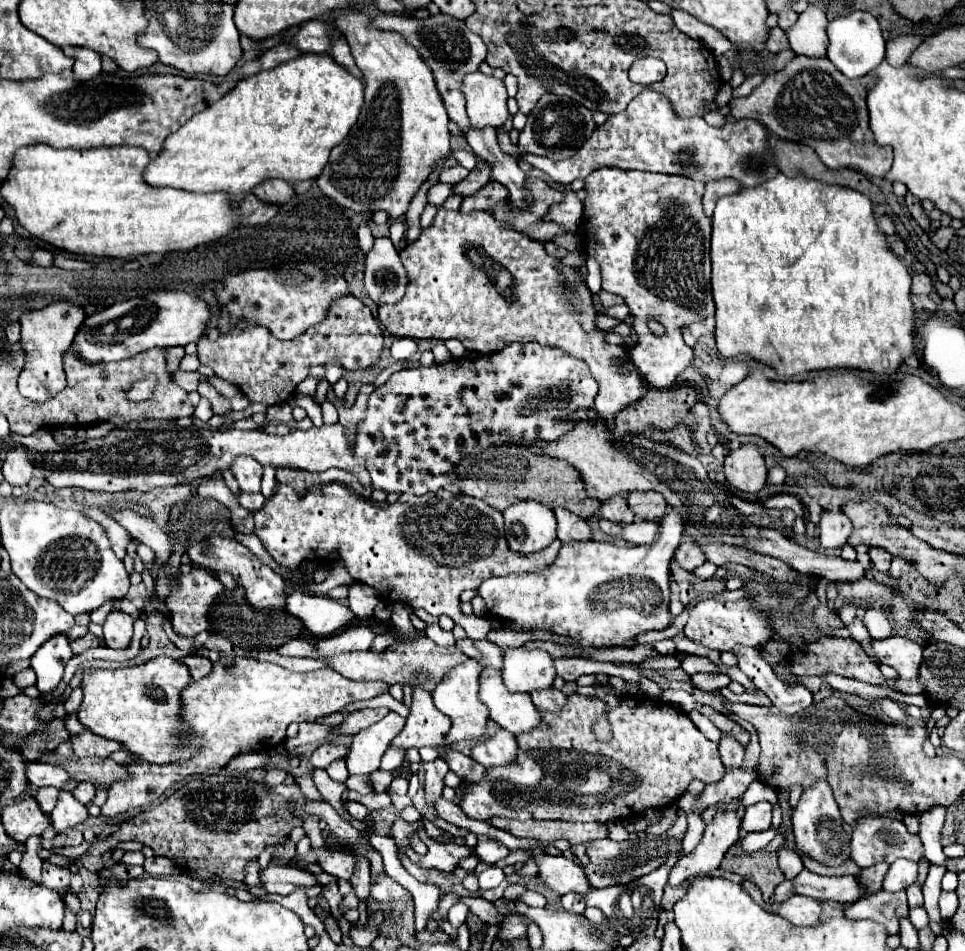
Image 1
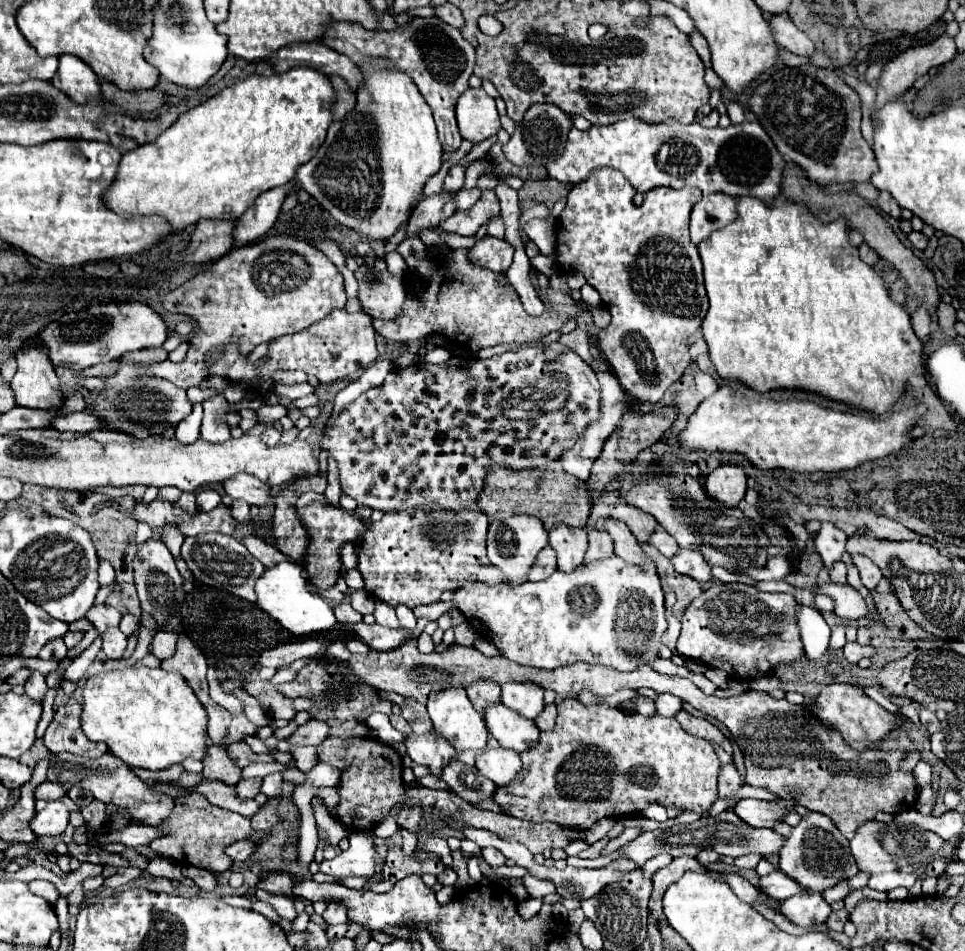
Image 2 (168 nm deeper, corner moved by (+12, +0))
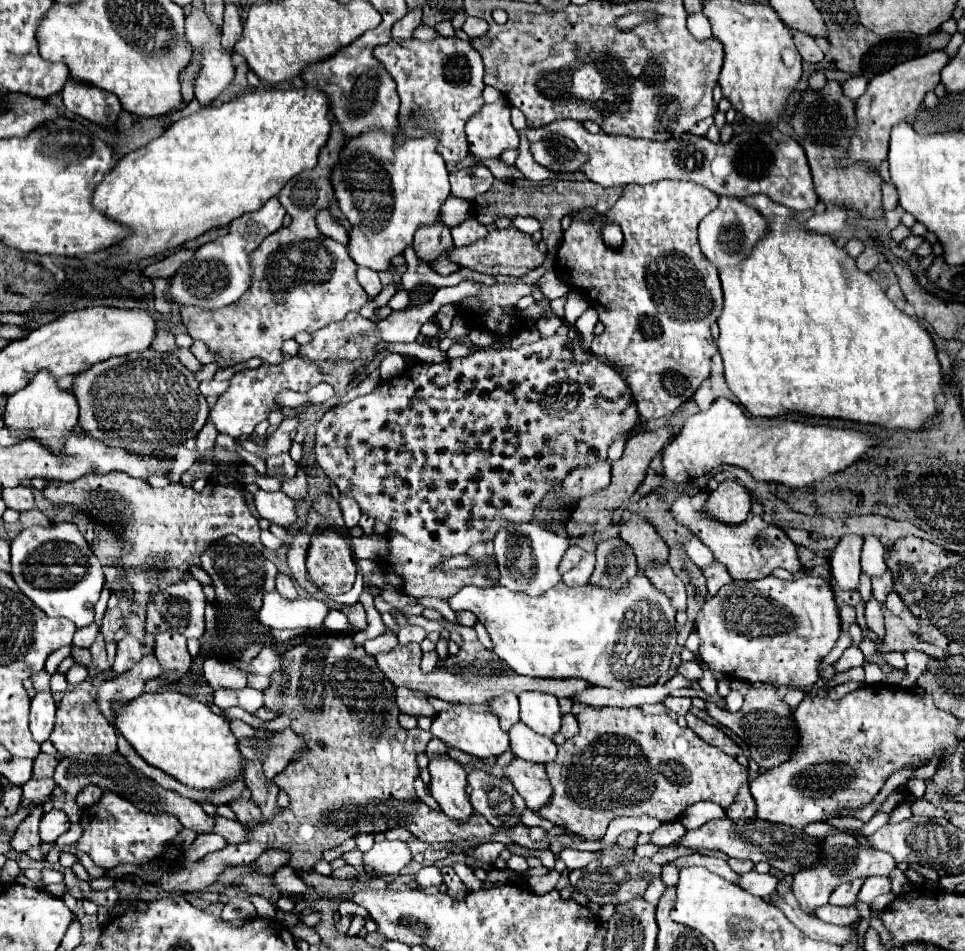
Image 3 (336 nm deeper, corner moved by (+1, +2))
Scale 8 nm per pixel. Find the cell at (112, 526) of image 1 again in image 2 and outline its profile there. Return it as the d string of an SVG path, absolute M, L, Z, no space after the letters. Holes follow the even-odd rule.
M100 561L98 569L98 581L101 586L106 586L114 582L115 571L109 561Z

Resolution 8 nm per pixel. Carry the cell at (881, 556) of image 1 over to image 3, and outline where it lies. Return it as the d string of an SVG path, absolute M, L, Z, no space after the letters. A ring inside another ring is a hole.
M885 571L879 577L873 577L873 595L879 603L885 603L885 597L891 589L893 589L893 577L889 571Z

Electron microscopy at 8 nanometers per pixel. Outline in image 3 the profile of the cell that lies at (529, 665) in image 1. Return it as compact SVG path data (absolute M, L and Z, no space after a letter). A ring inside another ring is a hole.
M525 691L519 695L521 721L533 731L553 737L561 727L561 713L557 697L539 691Z

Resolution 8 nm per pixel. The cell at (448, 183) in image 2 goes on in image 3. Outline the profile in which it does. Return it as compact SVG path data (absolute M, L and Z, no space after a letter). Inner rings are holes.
M473 165L469 169L451 171L449 177L451 177L451 193L463 199L475 199L477 195L485 193L495 181L495 177L483 165Z

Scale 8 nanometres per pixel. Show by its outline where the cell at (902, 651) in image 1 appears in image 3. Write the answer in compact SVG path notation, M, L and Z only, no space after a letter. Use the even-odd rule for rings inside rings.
M851 645L851 647L841 655L841 659L835 663L835 669L841 673L841 671L849 671L849 669L853 669L853 667L861 667L863 663L865 663L865 657L863 657L861 649L855 647L855 645Z

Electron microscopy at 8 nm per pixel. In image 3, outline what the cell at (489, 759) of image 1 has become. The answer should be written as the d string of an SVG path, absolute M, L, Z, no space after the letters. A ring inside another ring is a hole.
M515 757L503 769L503 775L521 793L521 797L525 799L525 803L531 811L541 809L549 801L551 787L545 781L545 767L541 763L531 763L531 761Z

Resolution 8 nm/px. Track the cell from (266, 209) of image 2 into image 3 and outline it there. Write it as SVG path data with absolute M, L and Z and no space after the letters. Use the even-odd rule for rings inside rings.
M277 197L269 199L259 211L245 213L231 221L229 233L219 237L197 249L195 257L177 271L177 277L171 279L171 299L181 305L199 305L203 309L217 309L237 301L249 289L249 253L255 251L261 241L275 233L283 225L285 209ZM217 267L225 271L225 275L217 275Z

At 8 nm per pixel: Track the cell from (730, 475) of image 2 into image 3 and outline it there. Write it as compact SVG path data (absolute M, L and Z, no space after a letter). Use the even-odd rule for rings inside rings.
M737 479L723 481L715 491L709 493L705 511L707 515L713 515L713 519L737 525L745 521L751 511L751 495Z

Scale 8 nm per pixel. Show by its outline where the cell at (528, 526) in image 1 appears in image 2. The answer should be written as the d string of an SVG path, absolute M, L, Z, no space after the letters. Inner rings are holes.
M516 515L506 521L494 519L488 527L488 559L492 565L496 565L504 573L504 583L518 585L528 581L530 565L534 565L538 553L548 545L548 533L544 531L544 525L536 517L524 517Z

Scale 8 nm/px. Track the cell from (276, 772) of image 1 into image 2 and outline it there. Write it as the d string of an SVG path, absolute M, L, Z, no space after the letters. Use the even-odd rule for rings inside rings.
M246 779L236 785L236 793L242 799L254 799L260 791L260 785L262 785L262 779Z

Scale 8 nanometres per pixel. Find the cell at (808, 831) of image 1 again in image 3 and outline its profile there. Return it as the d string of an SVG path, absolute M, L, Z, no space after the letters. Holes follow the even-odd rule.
M833 831L829 833L823 841L821 841L821 861L817 861L813 867L805 867L805 869L799 869L795 875L793 875L793 893L801 905L801 909L805 913L813 913L815 907L819 905L825 905L829 901L829 895L833 893L835 887L843 885L843 883L849 883L853 879L867 879L867 877L873 877L873 875L889 875L895 867L893 863L893 857L889 853L883 853L883 851L875 851L875 849L865 849L857 843L855 837L843 833L843 831Z

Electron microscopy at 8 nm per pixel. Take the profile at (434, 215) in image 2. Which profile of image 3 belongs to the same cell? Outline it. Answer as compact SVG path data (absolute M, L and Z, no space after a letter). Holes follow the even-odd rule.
M441 219L433 221L431 225L421 225L415 233L415 253L425 263L445 253L451 245L451 229Z

